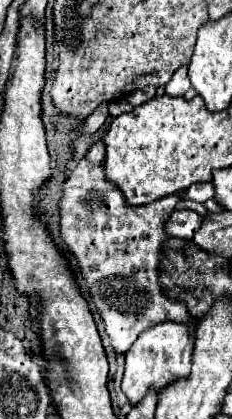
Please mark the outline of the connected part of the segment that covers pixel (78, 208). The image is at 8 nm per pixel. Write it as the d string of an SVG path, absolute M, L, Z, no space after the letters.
M81 158L71 170L61 198L61 236L69 252L79 262L81 274L91 288L91 298L101 312L111 346L117 352L127 352L137 336L165 320L189 322L191 332L195 326L189 318L187 306L171 302L159 288L159 256L161 244L167 238L165 220L175 210L185 194L171 194L147 206L127 206L123 194L103 174L103 162L89 162Z

